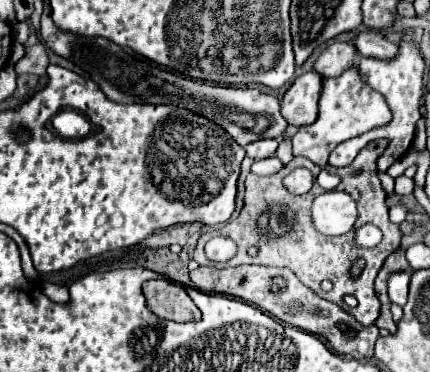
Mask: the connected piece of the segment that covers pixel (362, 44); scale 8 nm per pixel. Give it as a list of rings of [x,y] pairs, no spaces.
[[[363,31],[355,37],[353,45],[361,57],[375,57],[375,59],[393,59],[397,55],[397,45],[385,39],[385,35],[377,31]]]

